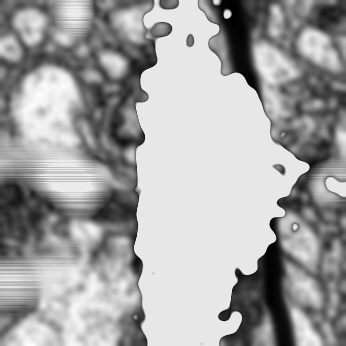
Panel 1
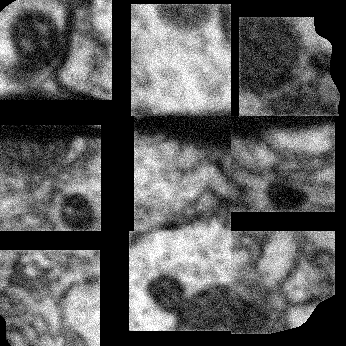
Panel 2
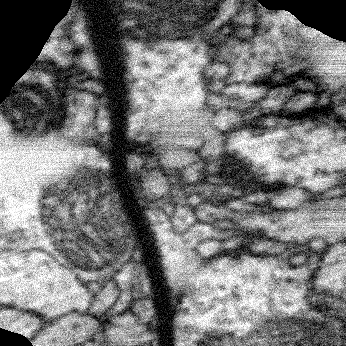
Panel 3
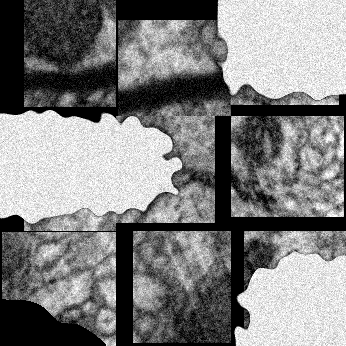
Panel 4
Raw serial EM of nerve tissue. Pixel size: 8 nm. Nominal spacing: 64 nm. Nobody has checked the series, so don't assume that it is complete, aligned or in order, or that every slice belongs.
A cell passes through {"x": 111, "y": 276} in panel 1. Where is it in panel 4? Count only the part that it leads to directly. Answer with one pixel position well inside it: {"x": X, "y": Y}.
{"x": 141, "y": 69}

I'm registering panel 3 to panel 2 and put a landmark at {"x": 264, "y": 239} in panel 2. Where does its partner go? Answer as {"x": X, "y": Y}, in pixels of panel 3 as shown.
{"x": 320, "y": 250}

